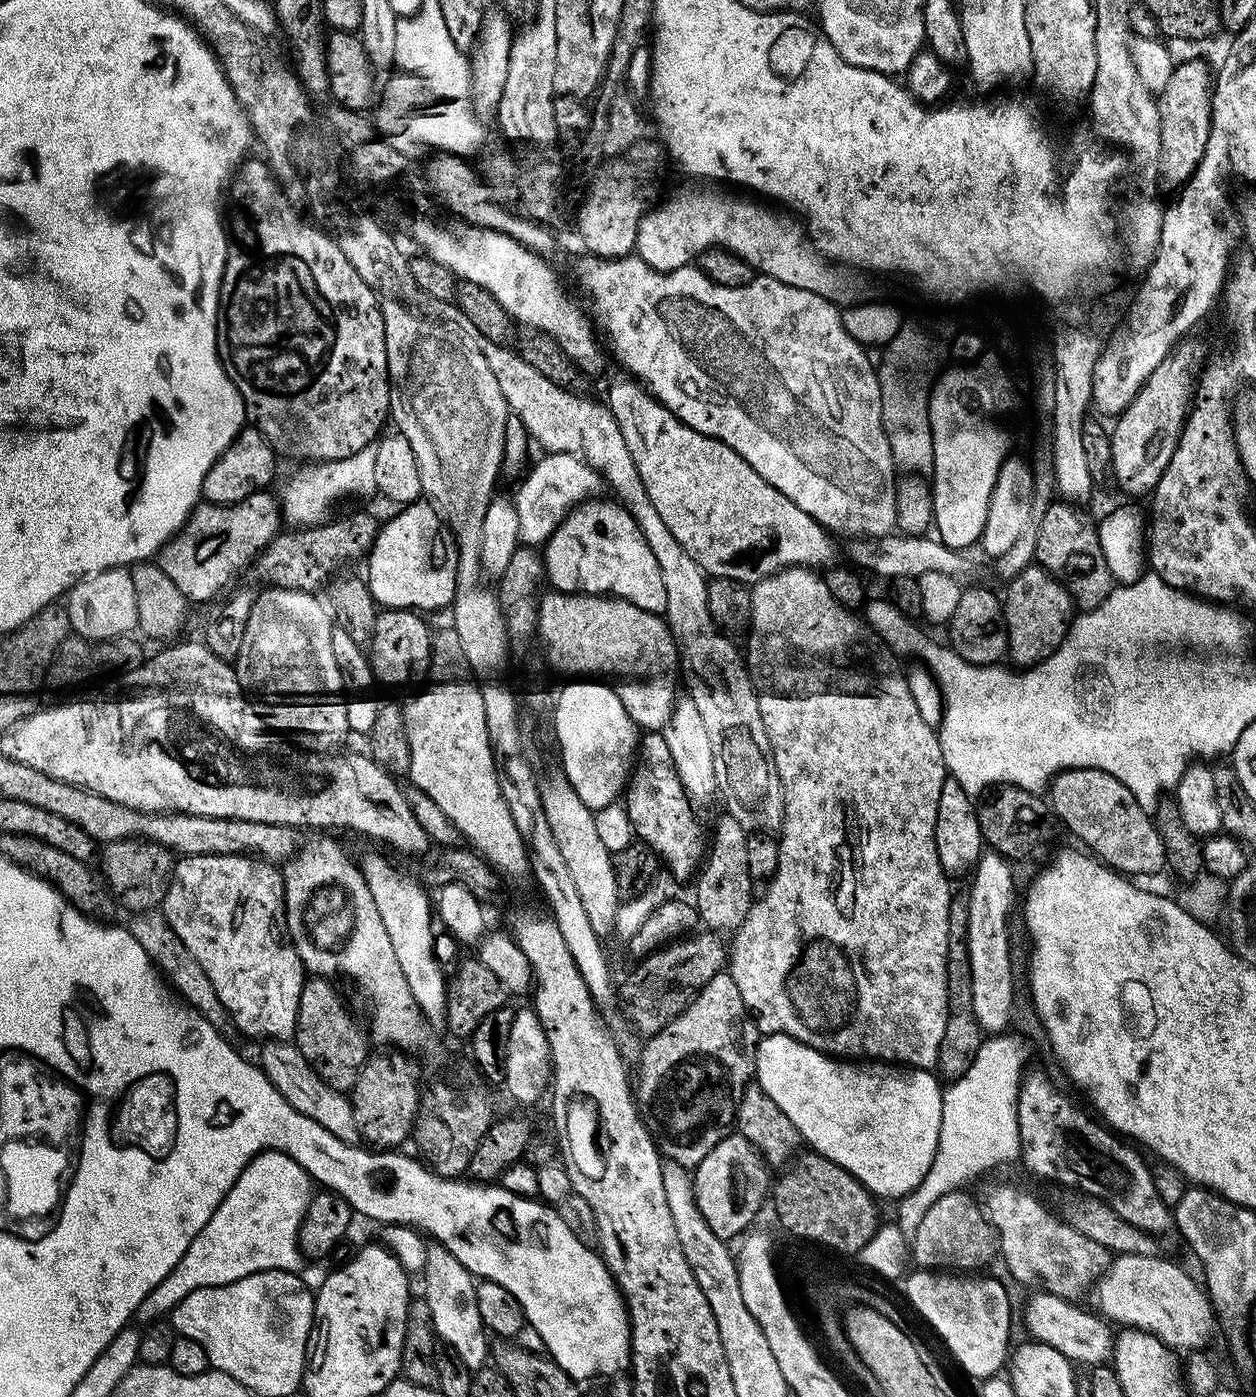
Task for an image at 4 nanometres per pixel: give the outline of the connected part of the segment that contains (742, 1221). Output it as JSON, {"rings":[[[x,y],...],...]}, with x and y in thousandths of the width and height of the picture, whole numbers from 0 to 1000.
{"rings":[[[588,812],[576,813],[575,817],[572,817],[572,820],[568,820],[568,823],[565,823],[565,826],[562,826],[562,829],[554,834],[553,845],[555,863],[572,886],[583,889],[586,884],[585,888],[596,878],[595,876],[601,872],[605,861],[607,859],[609,861],[613,853],[611,835],[605,822]]]}

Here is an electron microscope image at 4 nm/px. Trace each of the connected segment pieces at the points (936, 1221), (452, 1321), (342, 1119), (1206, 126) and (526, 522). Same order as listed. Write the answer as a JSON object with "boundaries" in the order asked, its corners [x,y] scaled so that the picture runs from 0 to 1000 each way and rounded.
{"boundaries":[[[[760,852],[740,866],[731,875],[731,880],[725,885],[725,899],[730,902],[736,909],[780,909],[783,905],[787,905],[795,896],[795,888],[792,881],[787,875],[787,871],[779,863],[775,862],[768,853]]],[[[345,891],[340,896],[340,905],[336,911],[338,916],[338,925],[336,930],[340,932],[342,936],[343,945],[346,946],[348,957],[368,974],[368,976],[373,979],[373,981],[378,982],[386,979],[388,971],[389,973],[390,965],[389,968],[388,953],[385,951],[381,939],[379,916],[374,911],[353,891]]],[[[214,744],[209,748],[211,750],[207,753],[206,764],[218,775],[218,777],[237,797],[244,797],[253,806],[260,806],[266,815],[271,816],[273,819],[287,818],[285,806],[282,806],[282,795],[279,787],[273,782],[268,782],[258,772],[253,770],[251,763],[244,758],[240,752],[236,750],[235,747],[229,744]]],[[[960,42],[939,43],[936,47],[933,58],[925,67],[924,78],[927,105],[925,120],[928,122],[943,127],[949,127],[955,122],[960,102],[963,98],[966,68],[967,49]]],[[[437,324],[431,326],[431,329],[420,338],[420,341],[414,348],[414,353],[409,355],[411,367],[414,372],[414,389],[430,391],[436,387],[441,379],[451,371],[452,367],[460,361],[474,356],[479,347],[479,341],[467,329],[457,325],[447,325],[447,324]]]]}

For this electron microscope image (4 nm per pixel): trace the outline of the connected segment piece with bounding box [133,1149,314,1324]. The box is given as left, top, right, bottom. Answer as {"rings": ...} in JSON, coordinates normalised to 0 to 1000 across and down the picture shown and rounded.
{"rings":[[[211,822],[206,827],[201,828],[200,832],[193,836],[193,840],[187,845],[186,849],[181,853],[180,858],[174,862],[174,866],[158,881],[157,886],[154,886],[149,893],[148,898],[139,906],[139,909],[110,933],[106,946],[111,946],[110,948],[117,948],[135,941],[142,932],[148,929],[148,927],[153,926],[154,923],[180,920],[197,914],[201,911],[219,908],[238,908],[237,906],[242,903],[237,893],[239,876],[249,855],[250,848],[247,840],[227,825]]]}

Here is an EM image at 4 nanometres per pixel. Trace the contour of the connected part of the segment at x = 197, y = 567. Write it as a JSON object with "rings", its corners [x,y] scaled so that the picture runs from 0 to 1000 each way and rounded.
{"rings":[[[213,351],[203,352],[199,354],[197,358],[189,361],[167,361],[165,359],[157,361],[153,367],[150,369],[150,373],[124,396],[123,403],[139,417],[139,419],[145,422],[145,425],[154,433],[162,432],[165,429],[170,429],[174,424],[180,423],[210,394],[211,391],[220,384],[220,382],[224,380],[224,359],[219,354],[217,356],[215,353],[216,351]]]}

